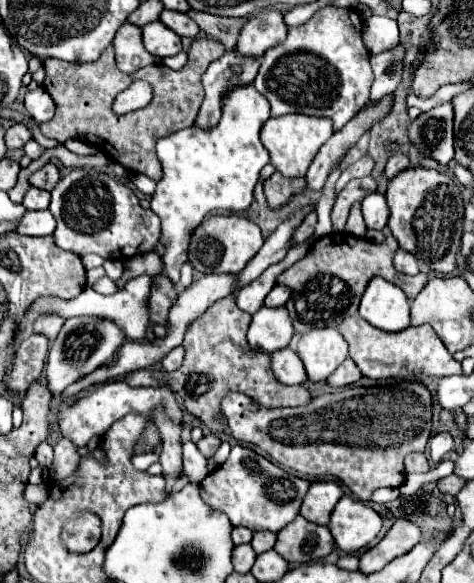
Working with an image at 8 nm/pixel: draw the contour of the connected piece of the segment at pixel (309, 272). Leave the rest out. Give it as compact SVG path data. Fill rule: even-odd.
M386 229L384 243L358 239L358 237L352 237L350 233L330 233L314 241L308 255L296 261L292 267L288 267L276 279L280 285L288 285L292 293L302 293L310 281L310 297L290 297L286 303L286 309L292 317L296 333L306 333L314 327L336 327L346 315L358 313L358 303L364 293L364 287L376 275L398 285L406 293L406 297L412 301L424 289L430 277L426 273L418 273L414 277L398 273L392 265L394 249L398 249L398 243L388 229Z

